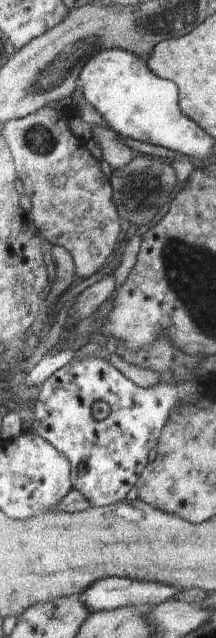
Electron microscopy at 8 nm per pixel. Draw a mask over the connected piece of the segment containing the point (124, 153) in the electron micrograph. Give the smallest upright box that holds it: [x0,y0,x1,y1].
[91,126,133,170]

